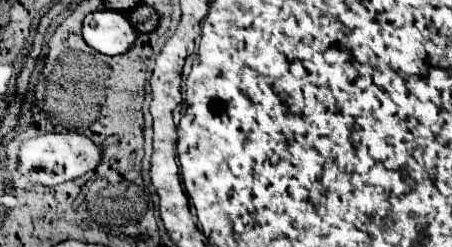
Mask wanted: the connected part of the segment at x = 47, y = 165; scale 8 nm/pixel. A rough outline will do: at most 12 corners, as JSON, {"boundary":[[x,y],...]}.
{"boundary":[[83,134],[21,142],[17,174],[43,186],[83,176],[99,148]]}

